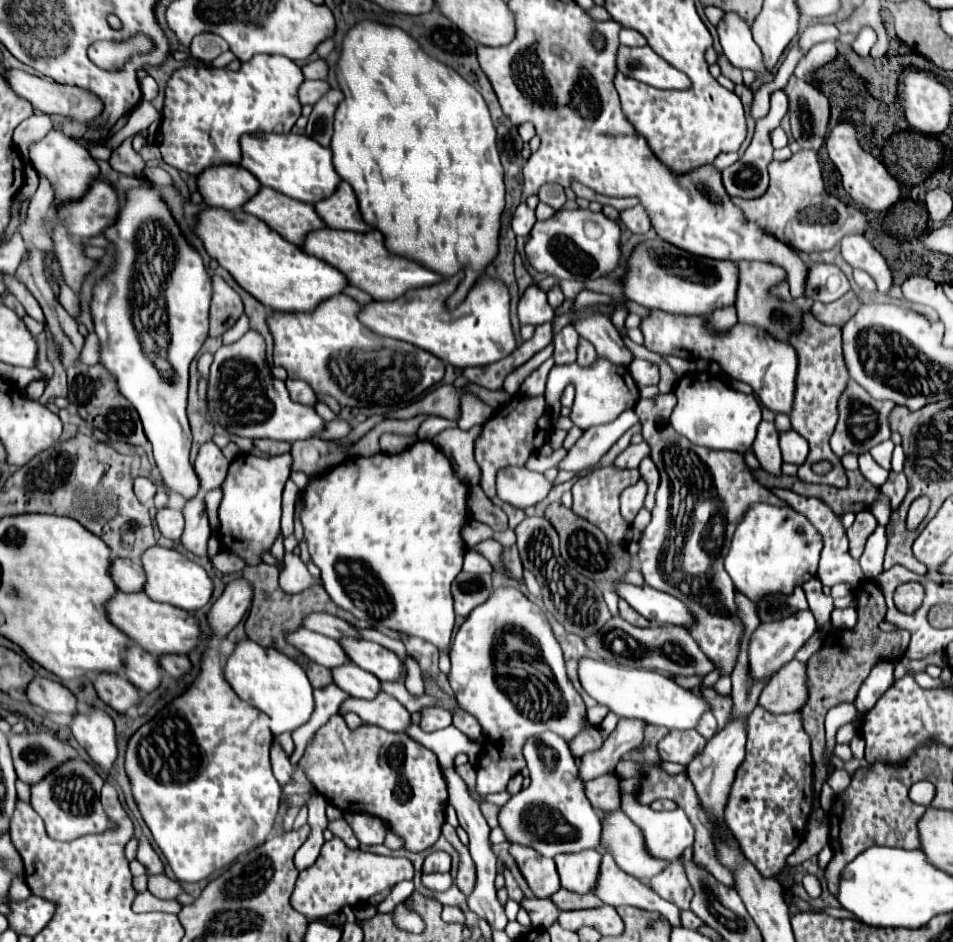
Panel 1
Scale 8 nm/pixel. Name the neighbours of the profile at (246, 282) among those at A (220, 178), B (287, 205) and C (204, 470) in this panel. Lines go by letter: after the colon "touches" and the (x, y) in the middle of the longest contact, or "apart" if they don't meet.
A: touches (224, 208)
B: touches (272, 228)
C: apart

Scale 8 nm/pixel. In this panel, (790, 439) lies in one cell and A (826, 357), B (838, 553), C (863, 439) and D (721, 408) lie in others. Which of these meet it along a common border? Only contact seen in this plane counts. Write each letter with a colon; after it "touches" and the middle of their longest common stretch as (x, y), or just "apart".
A: touches (807, 444)
B: apart
C: apart
D: apart

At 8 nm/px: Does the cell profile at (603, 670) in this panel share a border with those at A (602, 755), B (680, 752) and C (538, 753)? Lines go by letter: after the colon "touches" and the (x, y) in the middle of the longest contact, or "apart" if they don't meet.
A: touches (634, 718)
B: touches (682, 730)
C: apart

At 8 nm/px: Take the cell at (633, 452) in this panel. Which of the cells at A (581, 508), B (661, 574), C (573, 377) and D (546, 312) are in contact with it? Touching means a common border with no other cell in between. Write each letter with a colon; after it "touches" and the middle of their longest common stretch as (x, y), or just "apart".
A: touches (624, 468)
B: touches (648, 446)
C: apart
D: apart

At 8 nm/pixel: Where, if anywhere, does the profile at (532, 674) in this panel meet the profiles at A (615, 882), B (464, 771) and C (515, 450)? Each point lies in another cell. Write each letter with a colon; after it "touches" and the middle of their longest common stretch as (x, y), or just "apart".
A: apart
B: touches (476, 777)
C: apart

